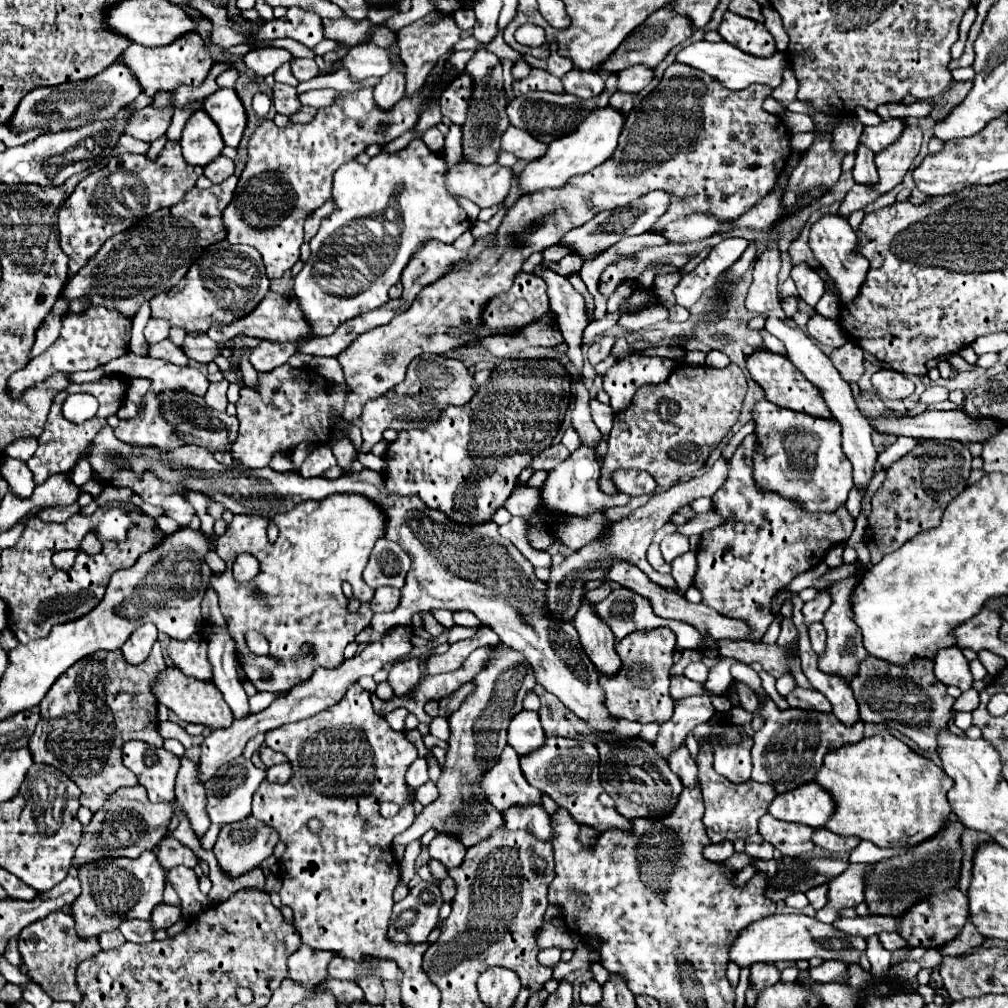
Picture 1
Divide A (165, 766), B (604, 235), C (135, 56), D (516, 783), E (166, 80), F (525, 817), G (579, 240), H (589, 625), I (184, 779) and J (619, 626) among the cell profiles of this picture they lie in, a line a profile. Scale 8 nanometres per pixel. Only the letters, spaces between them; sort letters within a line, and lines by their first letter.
A
B G
C E
D
F
H
I
J

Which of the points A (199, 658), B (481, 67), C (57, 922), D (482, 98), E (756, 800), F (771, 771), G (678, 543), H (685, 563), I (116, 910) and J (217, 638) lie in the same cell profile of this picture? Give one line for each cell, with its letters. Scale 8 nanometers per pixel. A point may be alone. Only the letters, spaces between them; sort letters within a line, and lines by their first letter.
A
B D
C
E
F
G
H
I
J

